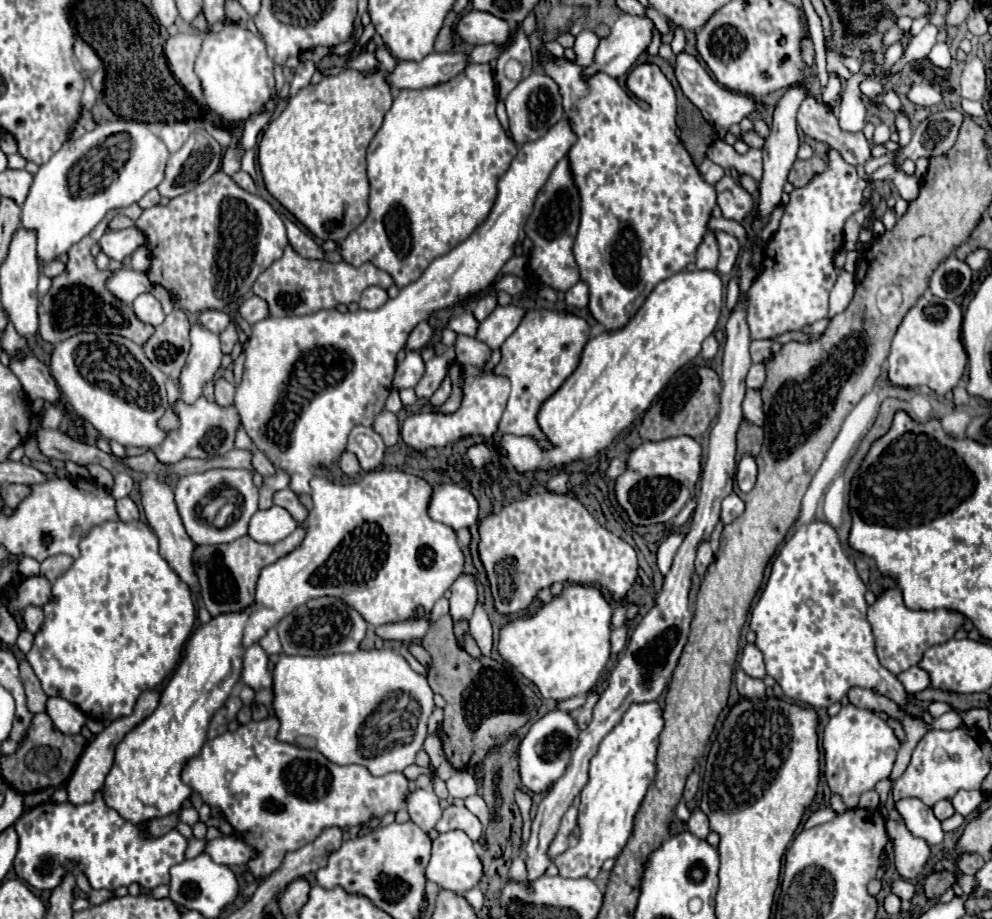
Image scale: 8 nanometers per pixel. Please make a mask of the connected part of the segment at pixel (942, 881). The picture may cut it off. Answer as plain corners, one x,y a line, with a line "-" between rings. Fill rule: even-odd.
934,872
926,878
926,884
924,884
924,892
928,898
938,898
940,894
944,894
954,882
954,874
950,872

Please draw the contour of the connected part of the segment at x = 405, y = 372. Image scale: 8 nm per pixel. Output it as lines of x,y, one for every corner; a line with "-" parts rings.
406,352
406,358
398,364
394,374
394,390
414,388
424,376
424,360
418,352

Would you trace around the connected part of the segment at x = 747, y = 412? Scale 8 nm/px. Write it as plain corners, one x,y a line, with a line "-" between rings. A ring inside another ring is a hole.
746,390
744,402
742,402
742,418
750,424
764,426
764,410
762,410
762,394
760,390

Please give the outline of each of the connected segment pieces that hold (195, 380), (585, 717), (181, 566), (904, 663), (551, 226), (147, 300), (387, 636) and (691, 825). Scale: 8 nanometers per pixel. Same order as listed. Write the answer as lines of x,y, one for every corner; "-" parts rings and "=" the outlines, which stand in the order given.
198,320
192,322
190,342
192,342
192,348
190,348
186,366
180,374
180,380
178,380
182,400
188,404
192,404
202,394
204,384
214,378
214,374
220,368
222,356
224,356
220,350
218,336
202,328
=
590,692
590,694
588,694
586,704
584,704
582,708
578,708
578,710
572,710
572,712
570,712
570,716
576,720
578,730
584,730
584,728
590,724
590,720
592,720
592,708
594,708
596,700
598,700
598,694
596,694
596,692
=
146,476
140,482
140,496
142,496
142,506
144,506
144,514
148,518
150,528
156,532
158,540
160,540
160,550
166,556
166,560
170,562
170,566
174,568
174,572
194,590
198,592
198,580
194,576
192,570
192,552
194,552
194,542
190,540
190,536
184,532
184,524
178,516
176,510
176,502
174,502
174,494
172,494
172,486
156,476
=
890,588
884,590
868,608
868,622
872,624
880,664
892,674
898,674
918,664
926,648
954,638
954,632
966,622
966,618
958,612
910,612
902,602
902,592
=
568,158
556,164
544,188
538,192
532,216
528,218
528,224
524,228
526,236
534,242
530,254
530,270
542,280
542,284
562,292
566,292
570,286
574,286
580,280
580,270
572,254
572,244
580,222
580,194
570,172
572,170
=
140,294
134,302
132,302
132,308
136,312
136,316
146,322
146,324
152,324
152,326
158,326
164,322
164,312
162,312
162,306
160,302
152,296
152,294
=
424,608
416,610
416,616
396,622
396,624
384,624
376,628
376,634
382,640
400,640
400,642
414,642
420,640
426,630
430,628
430,618
424,612
=
694,810
692,812
692,816
690,816
690,820
688,820
688,830
696,836
696,838
706,838
708,836
708,832
710,832
710,828
708,828
708,818
706,818
706,814
702,812
702,810

